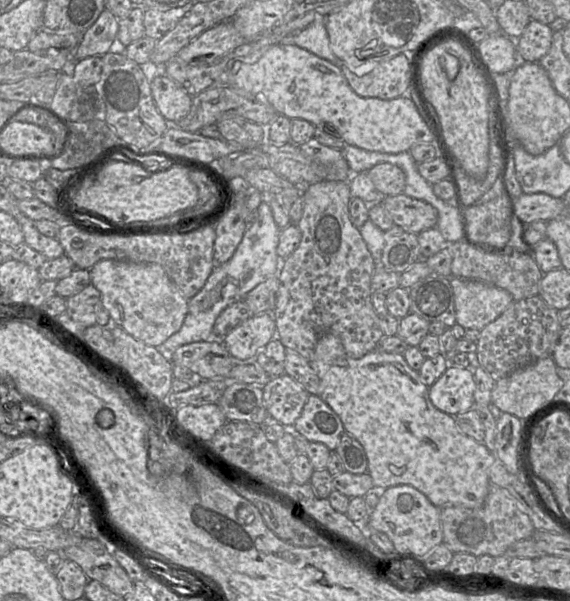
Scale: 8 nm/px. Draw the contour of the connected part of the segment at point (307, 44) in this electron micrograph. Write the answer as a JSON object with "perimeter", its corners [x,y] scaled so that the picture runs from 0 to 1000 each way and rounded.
{"perimeter":[[[570,27],[554,28],[542,43],[512,60],[512,70],[591,111],[605,106],[579,80]]]}

